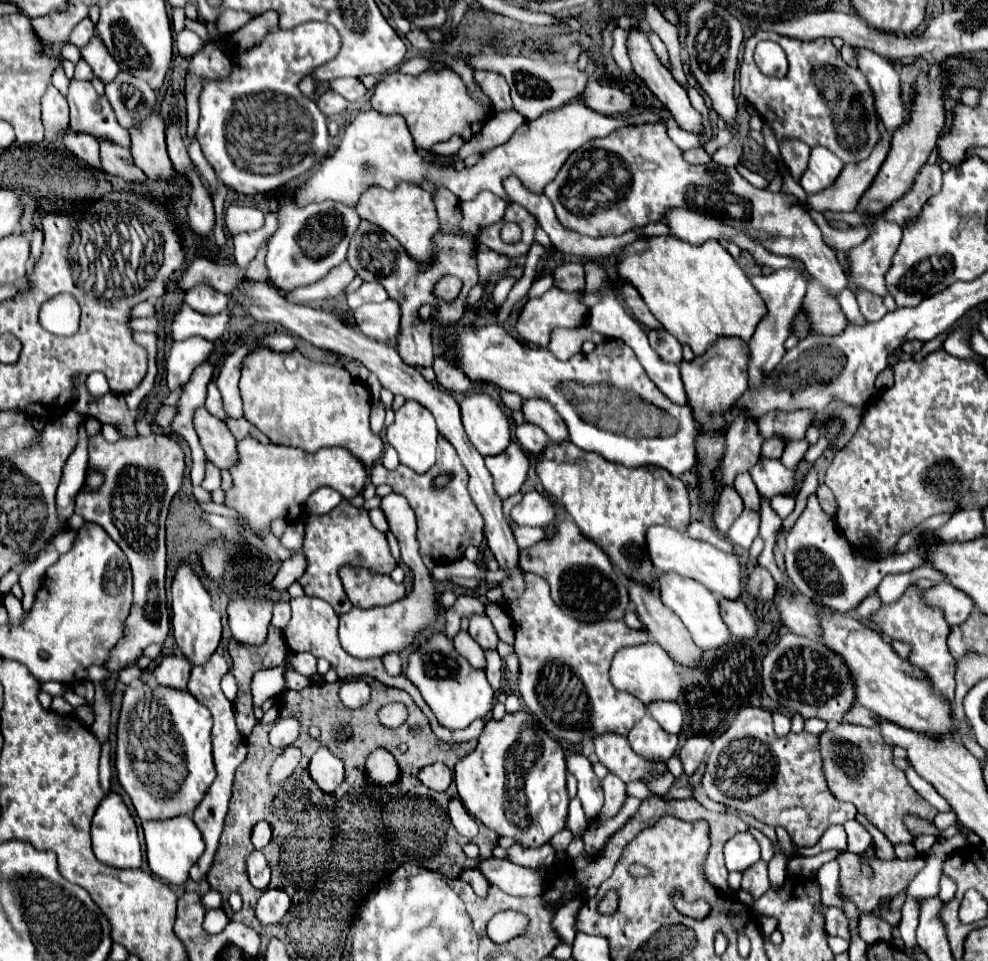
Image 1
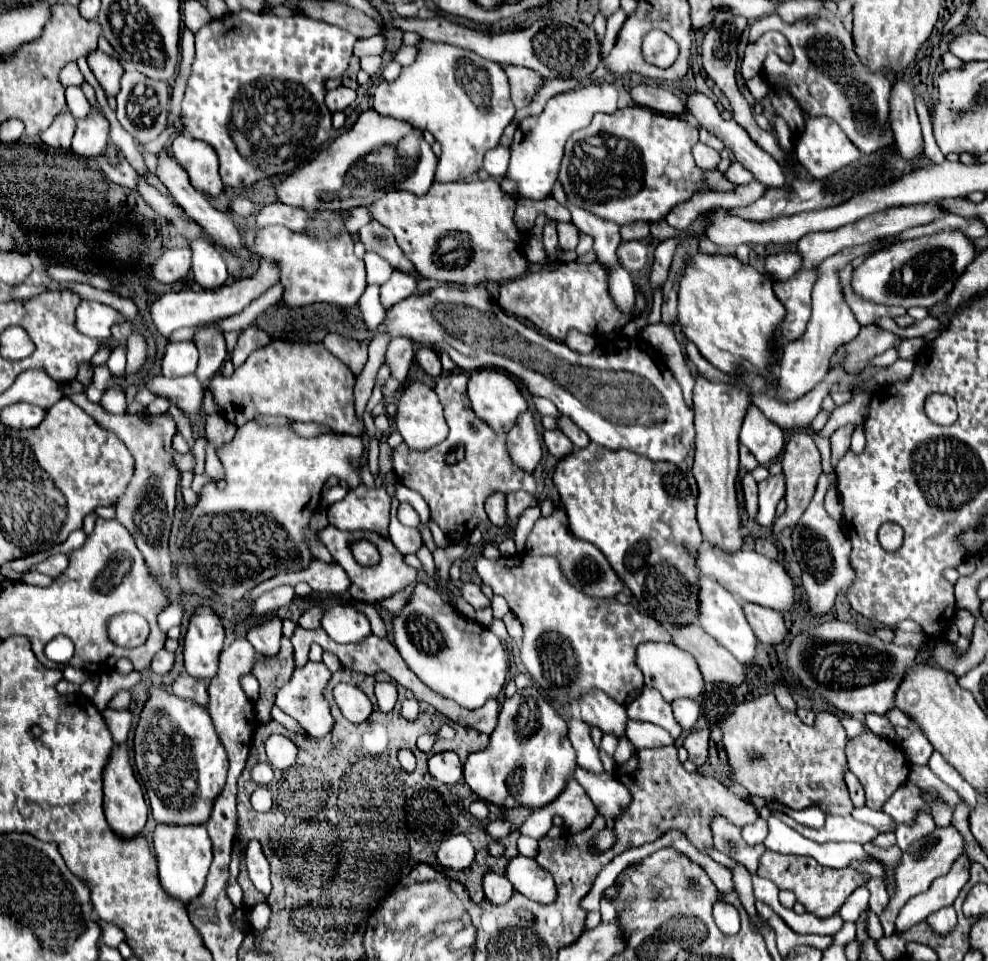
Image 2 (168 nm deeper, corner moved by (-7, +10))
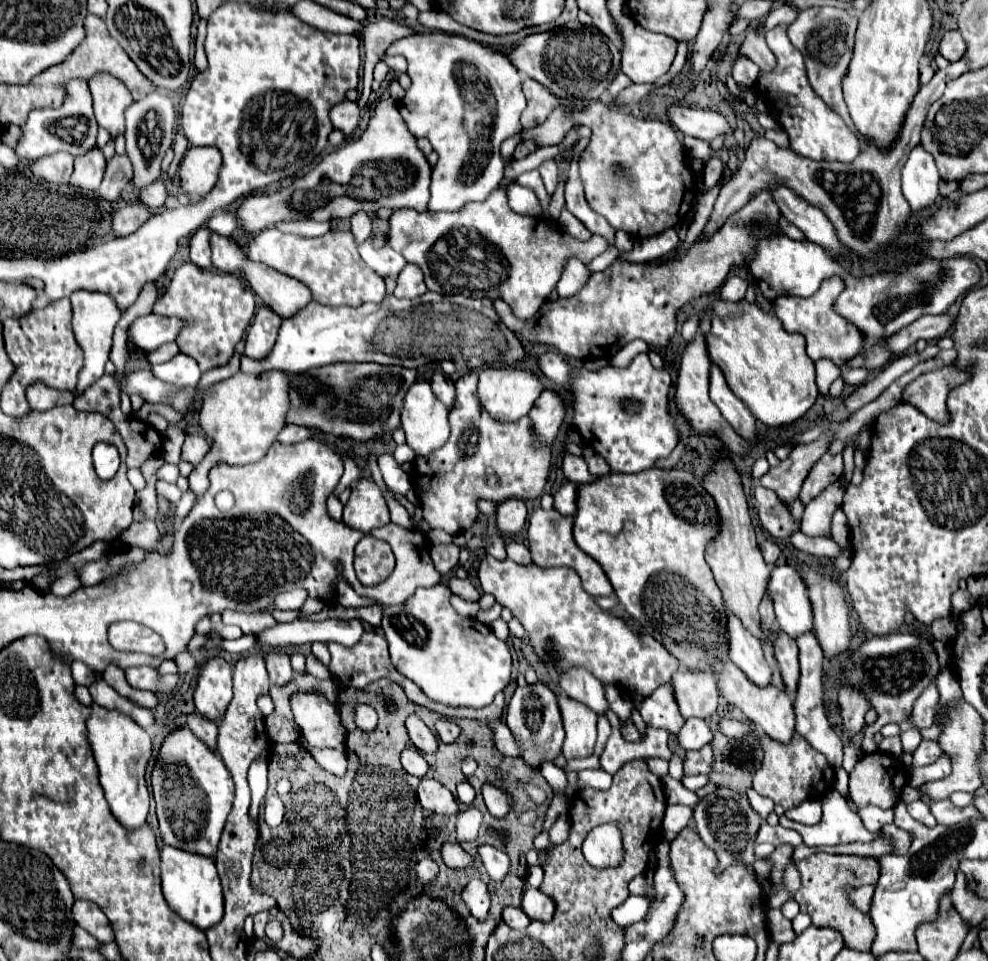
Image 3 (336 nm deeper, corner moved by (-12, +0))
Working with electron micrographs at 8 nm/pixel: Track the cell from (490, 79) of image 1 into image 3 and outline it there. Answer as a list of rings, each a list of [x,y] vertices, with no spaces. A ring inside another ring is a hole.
[[[524,78],[522,90],[528,100],[528,106],[522,114],[522,128],[524,130],[544,122],[548,118],[548,114],[560,104],[560,100],[552,92],[548,92],[548,88],[544,88],[542,84],[538,84],[530,78]]]

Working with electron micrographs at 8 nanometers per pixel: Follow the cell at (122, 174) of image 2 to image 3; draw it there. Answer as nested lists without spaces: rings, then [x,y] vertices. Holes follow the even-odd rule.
[[[162,180],[156,181],[143,189],[140,198],[142,203],[148,205],[151,209],[162,207],[167,199],[166,188]]]

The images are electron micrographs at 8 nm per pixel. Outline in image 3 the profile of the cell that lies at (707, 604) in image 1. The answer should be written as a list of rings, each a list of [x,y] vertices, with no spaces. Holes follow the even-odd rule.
[[[732,612],[728,614],[728,656],[730,660],[744,670],[744,674],[758,686],[770,684],[770,668],[762,656],[762,648],[756,636],[752,636]]]

